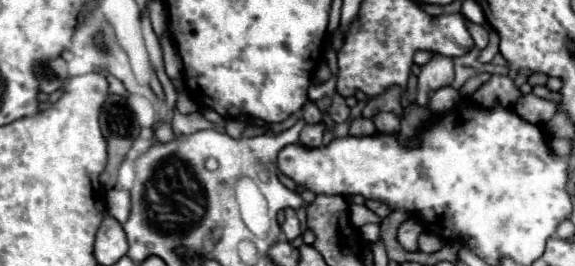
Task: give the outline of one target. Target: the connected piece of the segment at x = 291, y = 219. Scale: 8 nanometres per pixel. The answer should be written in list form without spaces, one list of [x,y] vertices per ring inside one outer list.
[[[286,208],[284,214],[286,214],[286,218],[284,218],[284,224],[282,224],[282,232],[284,232],[284,236],[286,236],[288,242],[294,242],[302,234],[296,210],[294,208]]]

